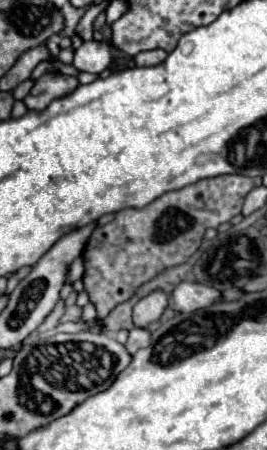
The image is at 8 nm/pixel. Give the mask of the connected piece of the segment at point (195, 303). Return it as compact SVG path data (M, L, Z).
M183 281L173 291L175 309L181 313L193 313L197 309L205 309L205 307L219 303L219 301L223 301L221 291L207 287L207 285L201 285L201 283Z

